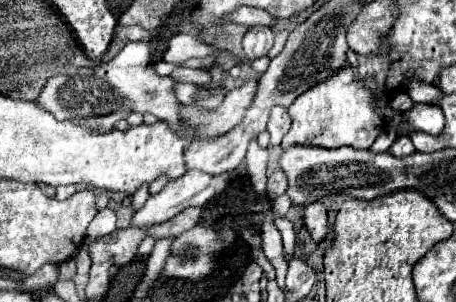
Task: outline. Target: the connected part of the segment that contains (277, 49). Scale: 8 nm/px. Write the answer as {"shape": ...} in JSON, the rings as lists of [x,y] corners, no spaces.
{"shape":[[[283,30],[275,34],[274,45],[267,55],[270,59],[276,57],[282,51],[286,43],[286,40],[288,39],[288,36],[289,36],[289,33],[286,30]]]}

